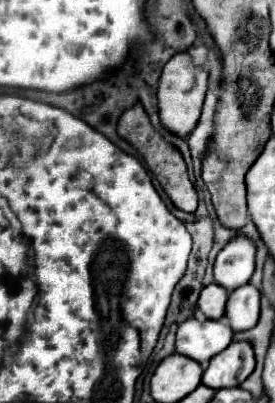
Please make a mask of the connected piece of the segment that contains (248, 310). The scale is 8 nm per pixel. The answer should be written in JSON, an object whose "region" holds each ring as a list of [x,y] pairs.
{"region":[[[241,286],[229,294],[225,318],[233,332],[245,332],[259,320],[259,290],[255,286]]]}

